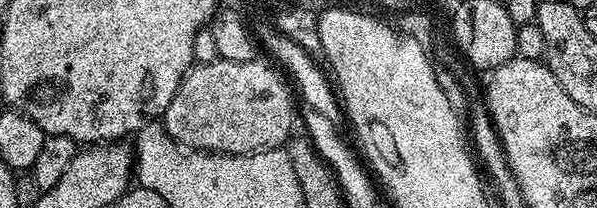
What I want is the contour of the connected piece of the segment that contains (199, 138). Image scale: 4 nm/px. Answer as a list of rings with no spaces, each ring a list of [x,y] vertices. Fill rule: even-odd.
[[[220,58],[214,63],[197,63],[190,67],[175,97],[171,97],[171,105],[167,105],[165,110],[165,132],[182,147],[216,151],[218,155],[250,155],[284,148],[294,134],[293,95],[288,85],[281,80],[282,72],[272,62],[261,62],[260,58],[242,63]]]

